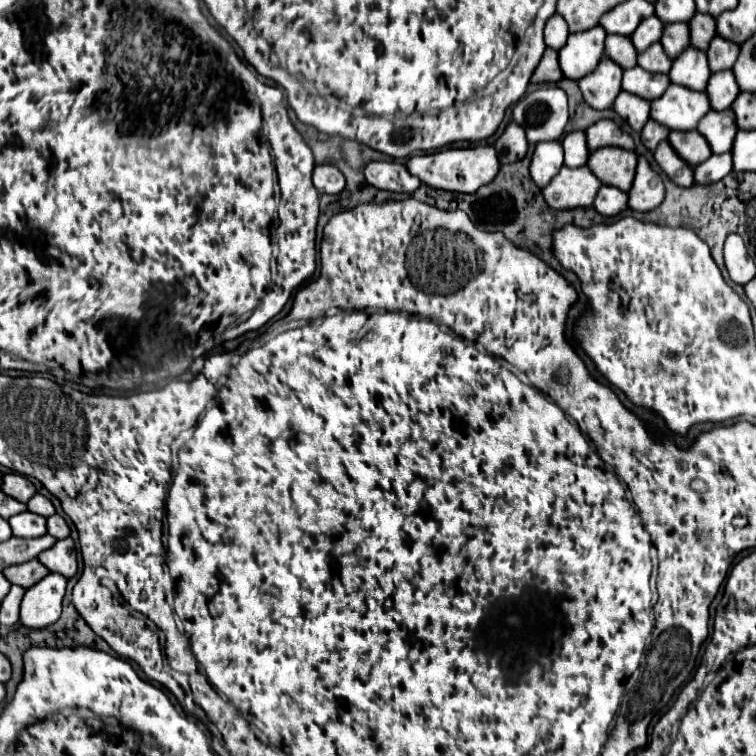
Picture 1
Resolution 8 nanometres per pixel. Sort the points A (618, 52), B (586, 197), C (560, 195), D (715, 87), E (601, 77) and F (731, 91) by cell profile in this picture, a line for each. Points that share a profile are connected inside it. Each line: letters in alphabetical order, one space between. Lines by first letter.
A
B C
D F
E

